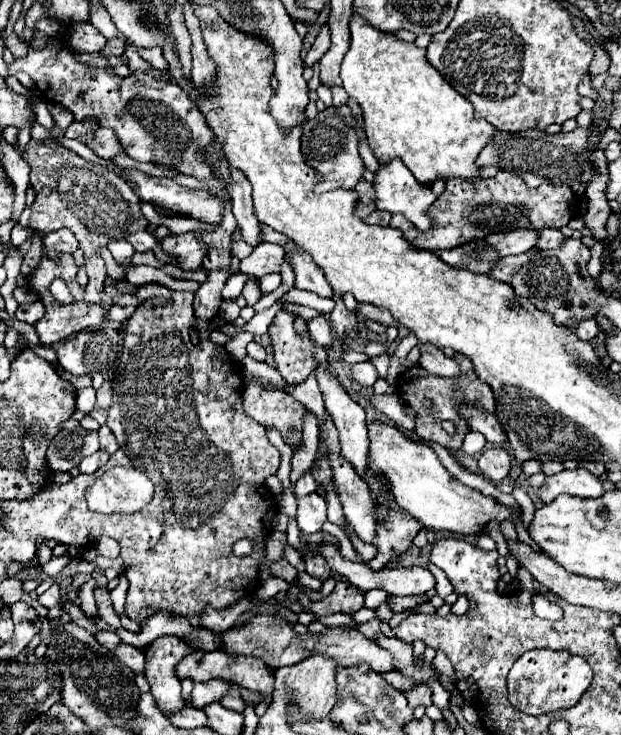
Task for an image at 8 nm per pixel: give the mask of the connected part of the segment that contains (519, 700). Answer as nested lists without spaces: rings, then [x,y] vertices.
[[[533,649],[523,653],[510,669],[507,676],[508,699],[513,707],[527,715],[541,715],[557,709],[573,707],[585,693],[593,679],[589,663],[567,651]]]

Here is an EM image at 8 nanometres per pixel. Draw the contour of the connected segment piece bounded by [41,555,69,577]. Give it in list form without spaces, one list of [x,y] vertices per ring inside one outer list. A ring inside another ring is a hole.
[[[65,555],[65,557],[57,557],[57,561],[47,561],[47,563],[43,563],[41,569],[43,569],[43,573],[45,573],[47,577],[57,577],[67,563],[69,563],[69,557]]]

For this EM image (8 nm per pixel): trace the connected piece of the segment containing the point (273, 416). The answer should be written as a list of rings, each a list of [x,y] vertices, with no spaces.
[[[249,383],[243,391],[245,413],[263,427],[275,427],[283,441],[293,449],[289,435],[303,429],[303,417],[307,409],[295,397],[277,389],[261,389]]]

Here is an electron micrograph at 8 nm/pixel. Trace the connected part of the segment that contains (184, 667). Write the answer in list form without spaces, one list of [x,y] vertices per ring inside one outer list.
[[[193,651],[177,667],[177,677],[197,681],[223,679],[239,687],[269,693],[269,667],[257,659],[229,659],[223,651]]]

